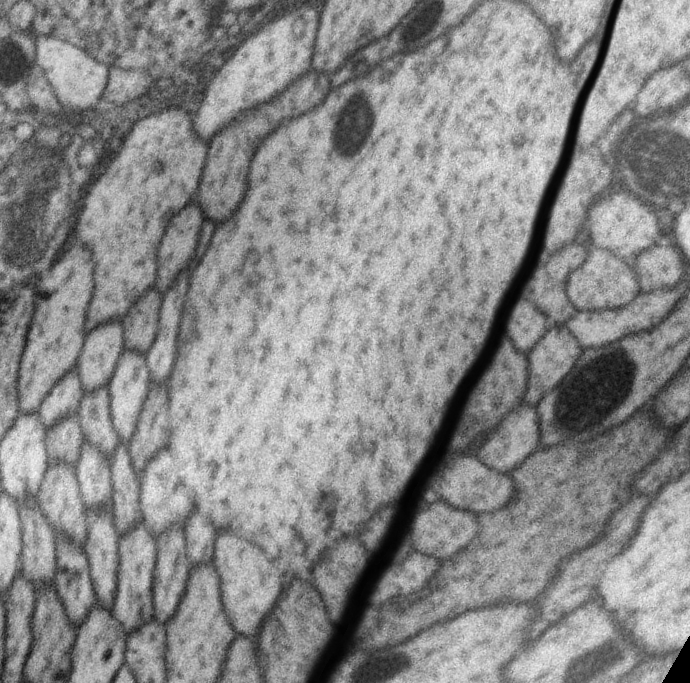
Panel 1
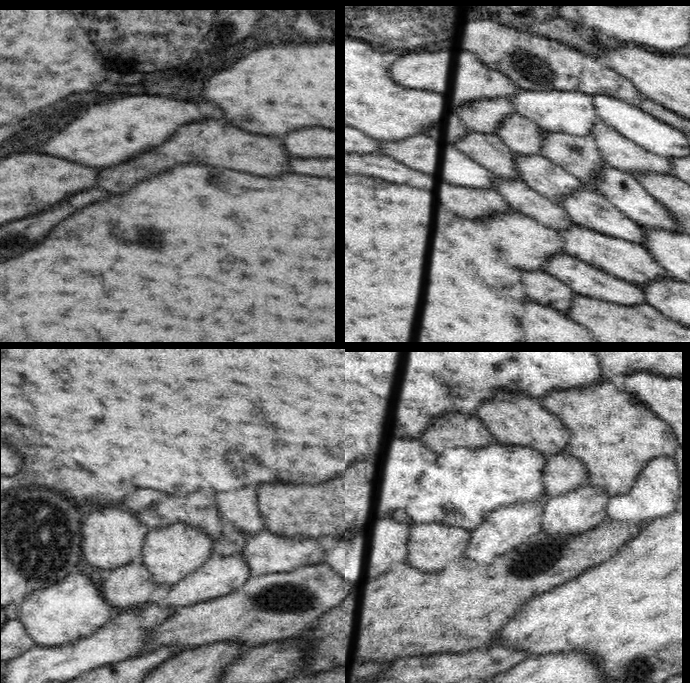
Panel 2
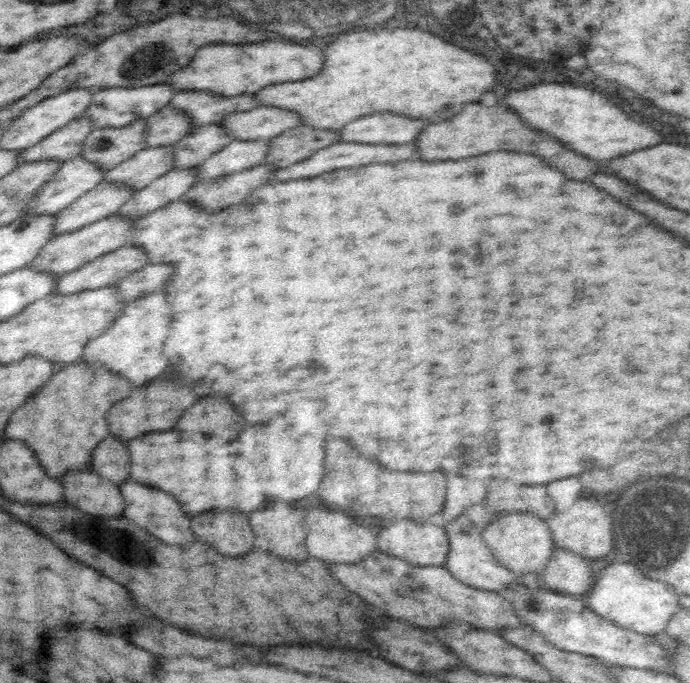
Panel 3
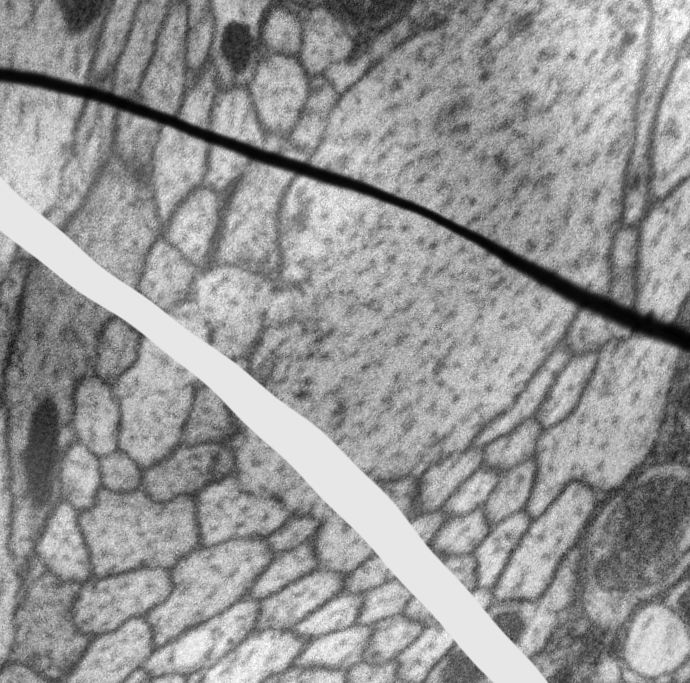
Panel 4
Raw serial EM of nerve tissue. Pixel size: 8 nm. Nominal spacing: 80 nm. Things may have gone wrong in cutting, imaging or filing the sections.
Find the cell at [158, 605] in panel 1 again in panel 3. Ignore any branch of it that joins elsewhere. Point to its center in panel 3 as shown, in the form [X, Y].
[108, 270]

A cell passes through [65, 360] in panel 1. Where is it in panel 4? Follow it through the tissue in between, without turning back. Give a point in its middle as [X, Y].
[527, 573]

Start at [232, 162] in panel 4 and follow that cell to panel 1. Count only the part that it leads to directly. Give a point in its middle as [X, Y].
[553, 357]

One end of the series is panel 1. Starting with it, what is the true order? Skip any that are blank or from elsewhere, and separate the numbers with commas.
1, 2, 3, 4

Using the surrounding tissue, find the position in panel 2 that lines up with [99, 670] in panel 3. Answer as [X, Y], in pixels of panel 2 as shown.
[573, 679]

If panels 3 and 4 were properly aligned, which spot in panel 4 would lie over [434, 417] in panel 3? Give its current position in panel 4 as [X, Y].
[340, 204]

